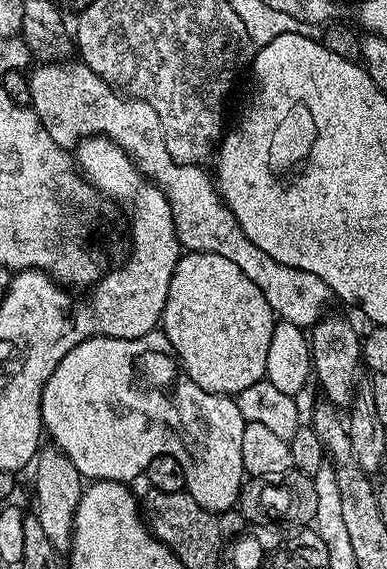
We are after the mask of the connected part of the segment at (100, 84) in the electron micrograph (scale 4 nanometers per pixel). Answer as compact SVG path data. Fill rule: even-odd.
M49 61L37 72L28 76L30 83L30 101L33 111L41 118L47 133L51 133L51 139L62 145L73 145L91 135L103 135L115 145L119 145L136 163L142 175L150 183L162 191L171 205L173 224L177 230L177 240L181 242L185 251L202 251L203 253L219 253L219 257L227 257L227 261L235 261L255 285L267 297L267 305L271 305L274 316L278 320L290 323L302 329L312 328L320 322L326 314L331 292L327 285L315 273L303 273L303 269L291 269L291 265L283 265L275 261L275 257L267 257L259 245L255 245L243 233L239 221L229 212L225 206L221 192L217 190L217 184L204 171L204 166L191 163L179 163L167 149L167 141L163 133L163 121L159 121L159 113L147 105L142 99L130 99L128 95L112 87L99 73L92 71L87 64L80 61Z

